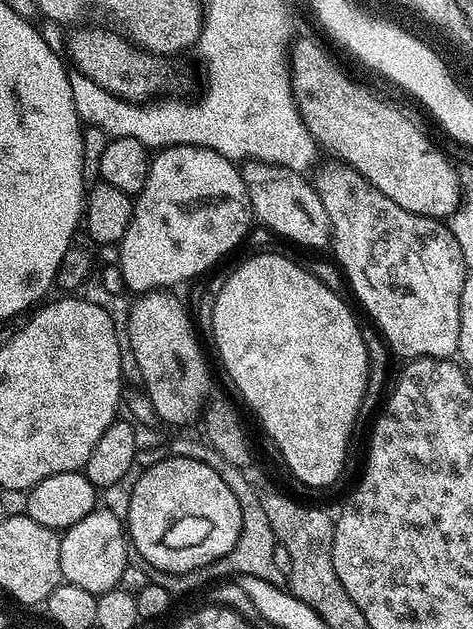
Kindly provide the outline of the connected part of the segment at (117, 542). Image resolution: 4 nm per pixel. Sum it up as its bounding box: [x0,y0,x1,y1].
[60,508,128,593]

